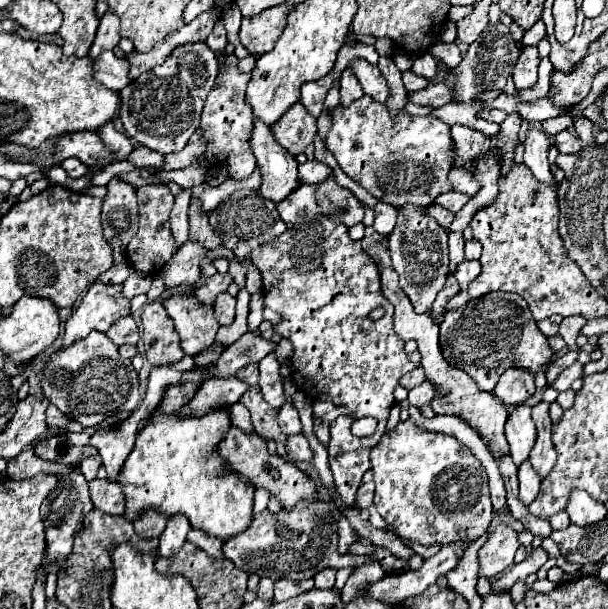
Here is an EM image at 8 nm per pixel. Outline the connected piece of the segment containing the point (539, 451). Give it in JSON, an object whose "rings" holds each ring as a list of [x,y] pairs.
{"rings":[[[540,401],[536,407],[532,407],[532,419],[538,429],[538,439],[530,453],[530,463],[542,477],[546,477],[550,473],[550,469],[554,467],[554,461],[556,461],[556,449],[552,445],[552,421],[548,415],[548,407],[550,405],[544,401]]]}

